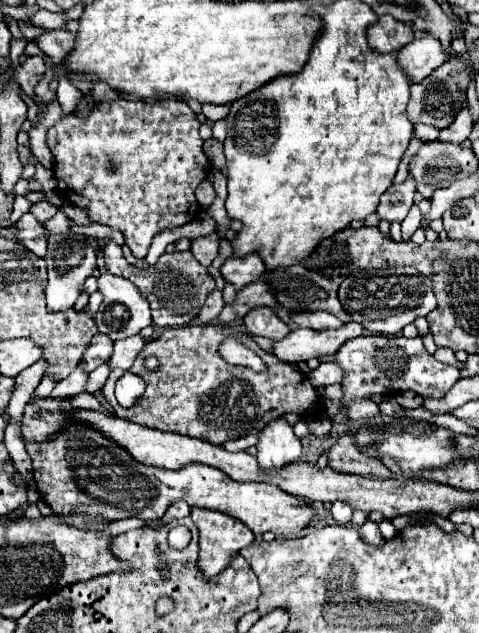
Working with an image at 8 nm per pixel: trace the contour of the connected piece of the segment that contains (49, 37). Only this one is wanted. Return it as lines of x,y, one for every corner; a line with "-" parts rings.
45,30
45,34
41,34
39,38
35,38
35,42
39,44
41,52
45,56
49,56
57,68
61,68
61,60
65,60
65,56
73,50
75,32

